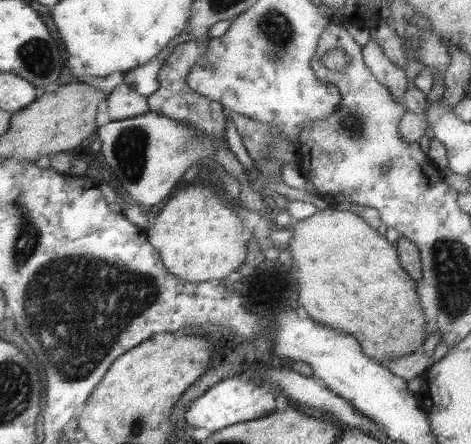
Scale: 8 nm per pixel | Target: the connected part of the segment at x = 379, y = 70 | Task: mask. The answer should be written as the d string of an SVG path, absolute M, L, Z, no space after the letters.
M370 39L363 49L363 55L367 67L372 70L379 82L388 86L396 99L403 100L411 84L409 79L399 71L397 65L391 63L391 59L383 53L383 49Z

